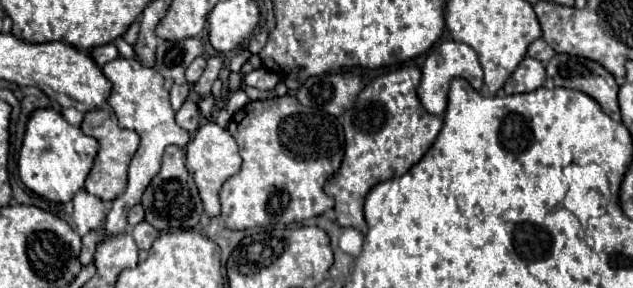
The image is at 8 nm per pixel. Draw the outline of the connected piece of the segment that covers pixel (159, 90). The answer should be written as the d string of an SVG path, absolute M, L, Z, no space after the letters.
M117 57L115 61L103 67L105 77L113 83L113 93L109 97L109 105L115 109L118 123L121 128L137 131L141 137L141 145L133 155L129 165L129 185L121 197L113 201L113 207L105 221L105 235L121 235L127 231L127 213L133 205L141 203L141 195L151 183L151 179L161 169L161 157L167 145L185 147L189 143L189 133L175 123L175 113L169 103L169 91L163 87L163 77L153 69L145 67L135 59Z

